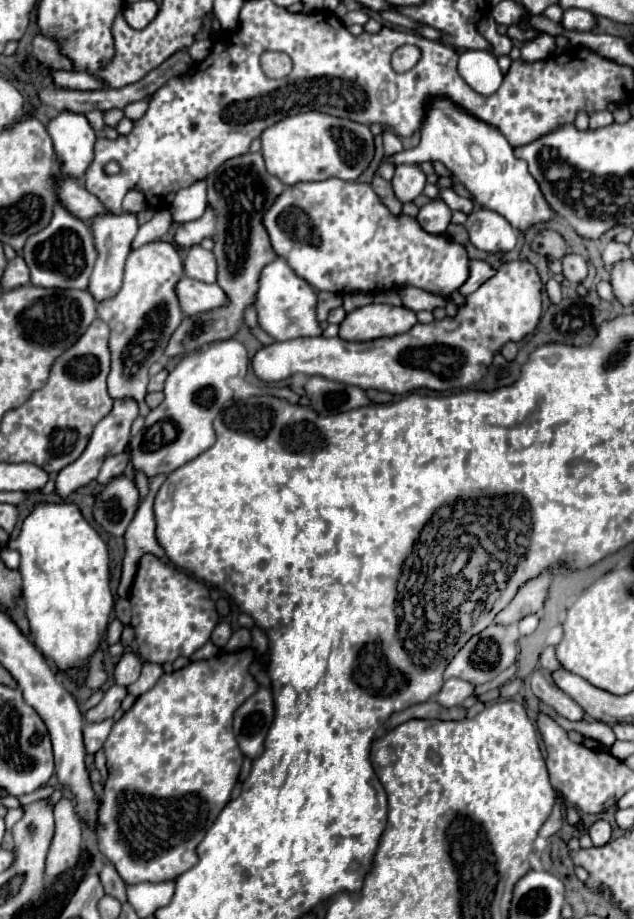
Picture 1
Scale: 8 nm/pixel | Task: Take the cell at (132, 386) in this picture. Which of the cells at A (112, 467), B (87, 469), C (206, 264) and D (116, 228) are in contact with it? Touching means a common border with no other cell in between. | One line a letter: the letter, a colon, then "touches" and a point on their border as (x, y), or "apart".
A: apart
B: touches (127, 398)
C: touches (182, 266)
D: touches (122, 281)

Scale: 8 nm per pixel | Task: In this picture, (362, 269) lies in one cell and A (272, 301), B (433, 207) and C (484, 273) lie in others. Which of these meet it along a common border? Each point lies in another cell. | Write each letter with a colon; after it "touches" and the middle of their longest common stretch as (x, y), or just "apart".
A: touches (295, 272)
B: touches (427, 231)
C: touches (467, 276)

